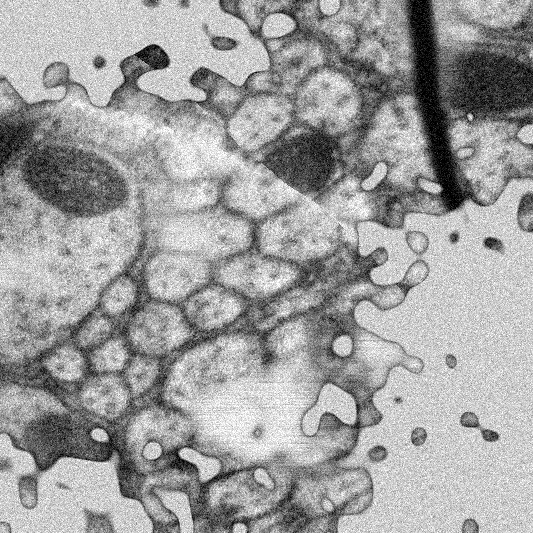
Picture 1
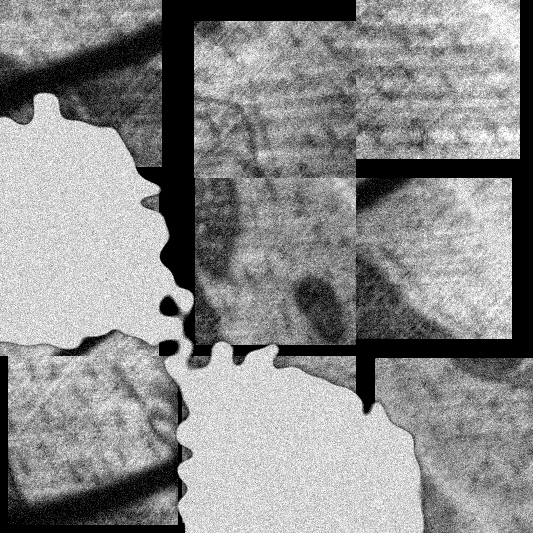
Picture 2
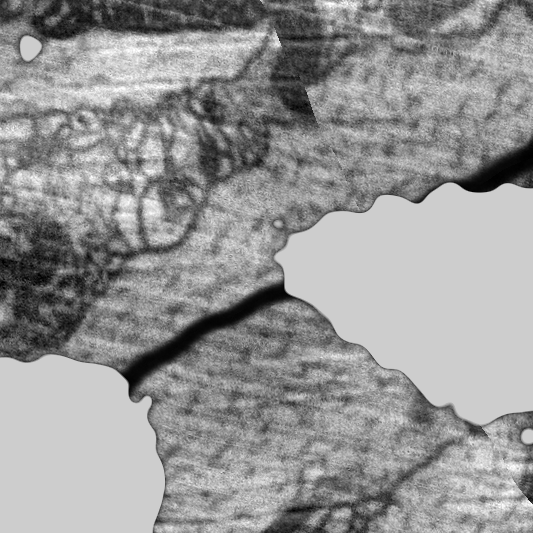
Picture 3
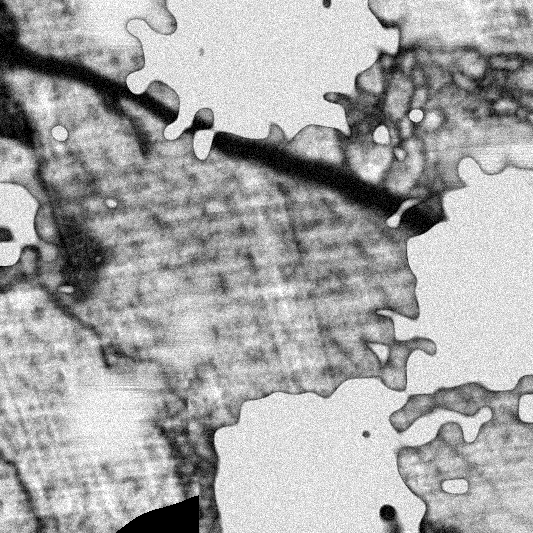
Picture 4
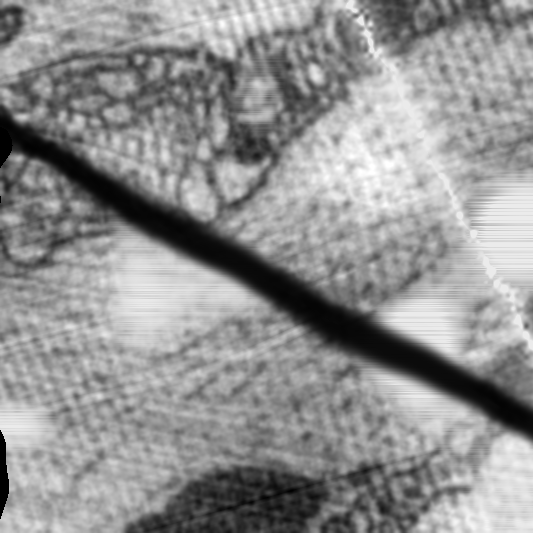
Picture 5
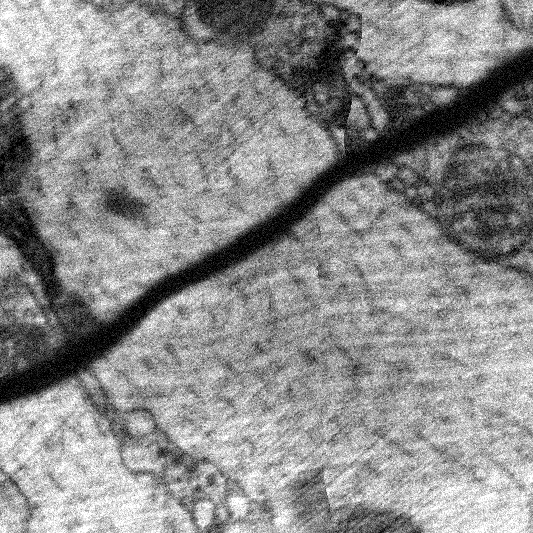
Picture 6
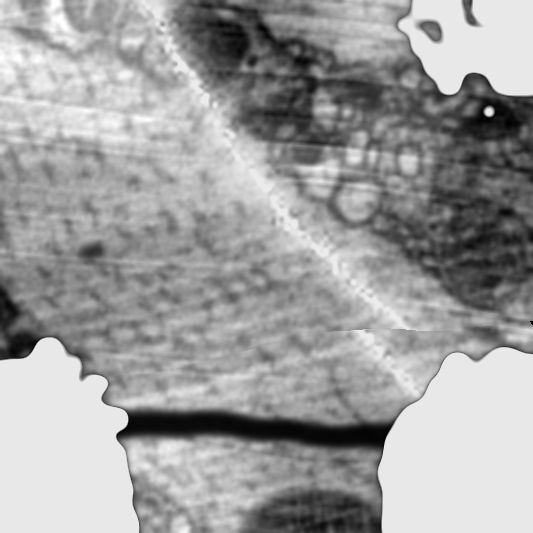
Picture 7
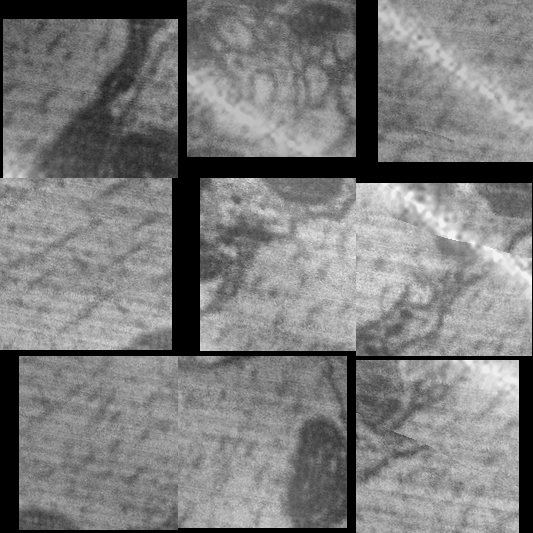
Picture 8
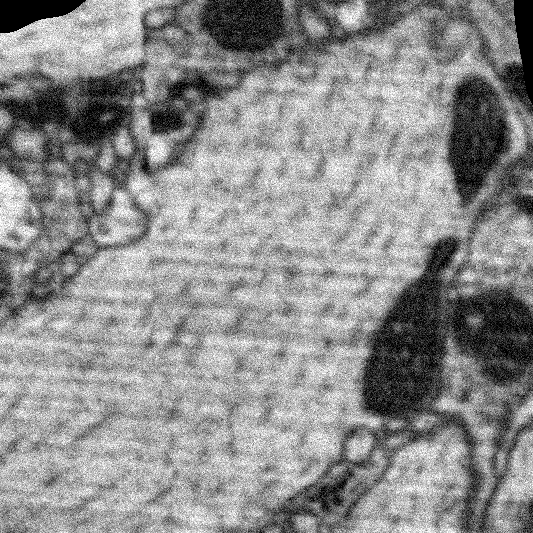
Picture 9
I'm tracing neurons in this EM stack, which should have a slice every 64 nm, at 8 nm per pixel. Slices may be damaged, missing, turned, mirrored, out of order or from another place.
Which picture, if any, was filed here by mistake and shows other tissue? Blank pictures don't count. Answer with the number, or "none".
1

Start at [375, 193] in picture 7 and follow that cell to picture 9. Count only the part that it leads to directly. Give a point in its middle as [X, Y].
[122, 224]

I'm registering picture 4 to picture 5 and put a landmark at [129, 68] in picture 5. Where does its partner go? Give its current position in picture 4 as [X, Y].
[498, 65]

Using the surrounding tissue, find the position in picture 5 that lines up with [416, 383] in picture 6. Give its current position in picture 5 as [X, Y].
[184, 356]

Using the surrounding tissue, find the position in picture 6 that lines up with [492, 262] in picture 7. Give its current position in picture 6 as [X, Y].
[493, 211]

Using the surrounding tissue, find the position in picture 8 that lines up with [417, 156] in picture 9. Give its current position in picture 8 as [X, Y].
[258, 500]

